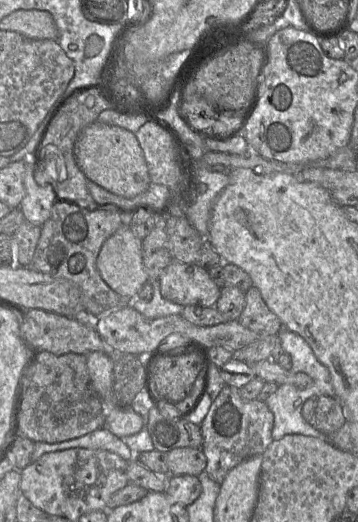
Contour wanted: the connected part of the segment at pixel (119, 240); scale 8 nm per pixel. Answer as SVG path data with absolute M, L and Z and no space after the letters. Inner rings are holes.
M125 224L103 243L96 260L96 267L106 284L123 297L137 298L142 286L150 281L143 265L142 240L137 238Z

